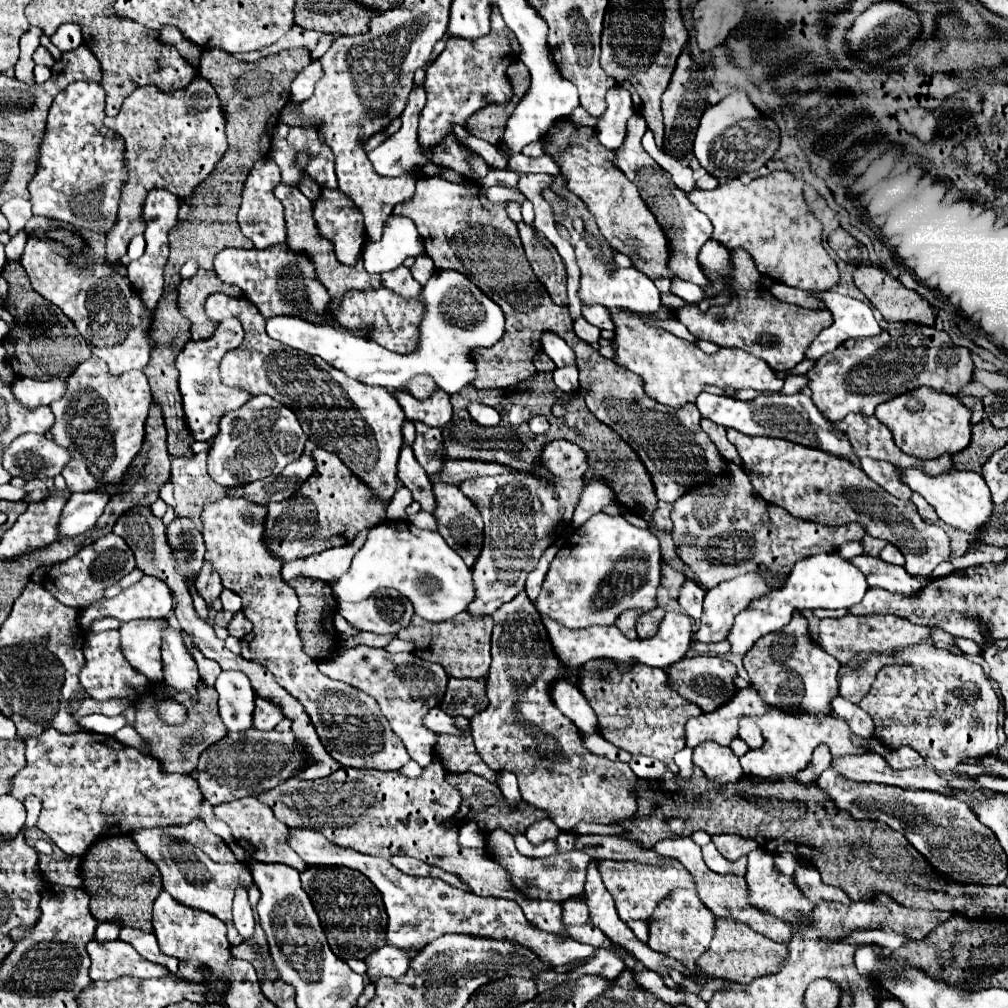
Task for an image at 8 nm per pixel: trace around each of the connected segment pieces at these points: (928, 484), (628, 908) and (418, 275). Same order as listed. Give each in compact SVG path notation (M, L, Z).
M895 466L897 476L901 478L903 484L907 484L913 492L921 494L937 512L937 516L947 522L949 526L955 526L959 530L963 530L969 536L969 542L973 544L975 536L981 530L981 524L985 520L989 520L991 512L993 512L993 502L991 502L991 492L985 484L985 480L981 478L981 474L977 472L957 472L957 470L949 470L945 474L939 476L929 476L925 474L925 470L919 468L907 468L907 470L899 470Z
M599 860L599 874L603 878L603 884L605 888L609 890L609 894L613 896L615 900L615 908L619 912L619 918L623 922L627 920L647 920L651 918L653 910L657 908L659 900L671 892L675 886L677 888L691 888L693 882L691 882L691 874L681 866L679 872L667 872L667 876L661 872L661 874L653 874L653 866L649 864L643 864L643 862L635 862L635 860L621 860L621 862L615 862L615 860Z
M421 254L421 256L415 258L415 264L411 266L411 274L421 286L425 286L425 282L433 276L433 272L435 272L433 270L433 260L427 254Z

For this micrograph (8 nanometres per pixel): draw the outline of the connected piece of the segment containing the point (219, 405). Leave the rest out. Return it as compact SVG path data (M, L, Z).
M225 318L221 320L217 332L209 340L189 340L185 342L185 350L177 356L177 370L179 370L179 392L183 398L183 414L185 424L189 426L193 440L211 440L219 430L219 420L229 412L241 408L251 394L245 394L245 390L233 390L221 384L219 378L219 362L223 354L233 350L235 346L241 346L243 342L243 328L237 318Z

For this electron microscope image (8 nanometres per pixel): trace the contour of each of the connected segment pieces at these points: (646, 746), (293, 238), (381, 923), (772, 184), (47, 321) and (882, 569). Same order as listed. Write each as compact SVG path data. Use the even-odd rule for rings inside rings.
M601 658L585 662L585 666L579 666L575 672L569 670L569 682L573 682L593 706L601 724L601 736L607 742L631 754L655 756L677 774L679 768L673 756L685 748L685 722L699 716L701 710L667 686L661 668L637 664L633 670L619 670L617 662Z
M279 184L273 188L273 194L281 200L281 204L285 206L285 224L287 224L287 234L289 234L289 246L295 250L295 252L305 252L315 268L317 268L317 276L319 280L325 284L325 288L329 290L329 294L333 298L341 298L341 294L345 294L349 288L357 288L357 290L371 290L371 288L379 288L381 286L381 280L379 280L379 274L369 274L365 268L363 268L363 262L357 262L357 266L343 266L337 262L335 254L333 254L333 246L329 240L321 238L317 234L317 226L315 226L315 220L313 220L313 212L311 212L311 200L305 198L301 194L301 190L295 186L295 184Z
M309 886L307 892L321 918L329 946L339 958L365 958L373 950L377 950L379 946L383 946L387 942L385 940L387 914L385 914L381 894L373 886L359 888L359 890L329 888L329 892L319 892L319 888Z
M771 172L767 176L755 178L749 184L743 184L739 178L735 180L723 180L717 188L709 192L693 190L687 194L689 202L697 206L713 224L711 238L723 244L729 250L743 248L751 254L757 270L761 276L767 276L771 280L783 282L793 288L801 290L833 290L839 280L839 270L835 262L825 254L825 248L821 246L821 222L809 212L805 200L803 200L803 180L791 176L789 172Z
M9 262L3 270L3 276L9 284L9 294L5 298L5 308L13 314L13 318L19 322L17 328L11 330L7 336L7 342L13 344L13 358L7 358L11 370L15 376L27 376L33 380L49 380L49 378L69 378L73 370L91 356L89 346L77 332L75 324L55 306L55 322L51 320L53 304L47 302L43 296L39 296L35 290L25 288L31 286L25 270L21 264ZM23 324L29 324L33 330L21 328Z
M855 556L855 558L851 558L851 562L857 568L861 568L869 586L879 586L879 588L885 588L885 590L895 592L895 594L913 596L929 584L929 578L911 576L911 574L907 574L907 570L903 566L887 564L881 558Z

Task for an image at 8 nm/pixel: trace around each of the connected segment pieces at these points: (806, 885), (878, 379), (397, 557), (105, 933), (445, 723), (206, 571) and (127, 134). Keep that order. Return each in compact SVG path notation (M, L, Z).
M801 862L793 872L796 885L803 891L805 898L817 906L819 902L841 902L851 904L847 894L838 887L825 885L815 867L809 863Z
M905 324L871 338L841 344L835 352L819 358L805 376L813 392L811 400L819 412L831 422L839 422L851 412L871 416L881 402L921 386L955 396L965 384L969 384L971 374L973 362L967 348L953 346L951 338L933 326Z
M381 522L369 530L363 548L349 570L333 586L339 602L361 602L379 588L395 588L411 600L415 614L429 622L445 622L467 610L475 596L471 570L435 530L421 530L411 522Z
M101 922L97 926L97 932L95 932L95 940L99 942L107 942L107 940L115 940L119 936L119 922Z
M435 706L433 710L429 710L429 714L423 718L425 722L425 728L427 730L433 730L435 734L441 734L441 732L447 732L447 734L459 734L457 726L455 726L455 718L445 714L439 706Z
M203 562L201 566L201 572L197 576L197 590L199 594L205 598L207 604L211 604L211 600L219 598L221 590L223 590L223 584L221 584L221 578L219 574L213 570L213 566L209 566L209 562Z
M195 78L189 86L163 94L155 86L141 86L131 96L125 98L119 114L115 118L105 118L105 126L121 134L127 142L127 168L129 168L129 182L123 188L121 202L119 202L119 218L113 226L113 230L107 234L107 260L117 260L121 254L127 252L127 244L133 236L143 234L145 220L143 220L143 204L147 198L147 192L153 188L167 188L173 194L179 194L179 198L187 198L193 194L193 188L203 182L209 172L215 168L215 164L221 160L221 156L227 150L227 138L225 138L225 116L221 110L221 102L213 90L213 86L205 78Z

